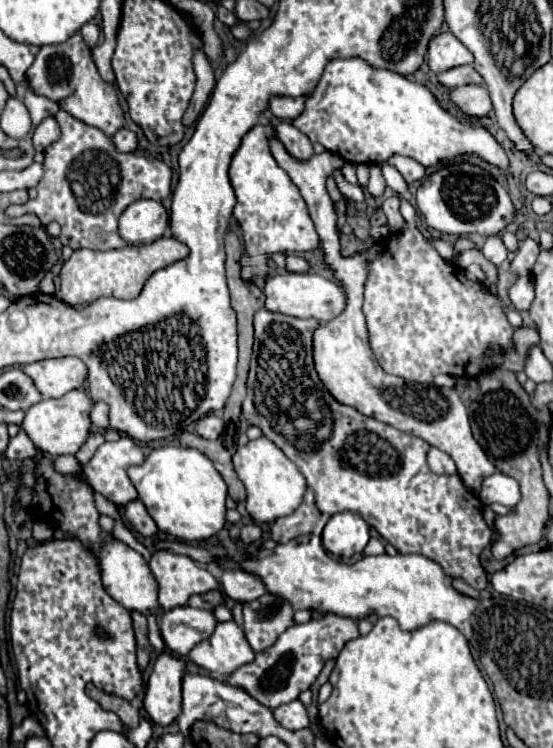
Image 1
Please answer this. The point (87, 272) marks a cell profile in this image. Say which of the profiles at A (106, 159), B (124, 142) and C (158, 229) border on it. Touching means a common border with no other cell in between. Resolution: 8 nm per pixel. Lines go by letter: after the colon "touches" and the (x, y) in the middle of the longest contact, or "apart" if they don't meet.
A: touches (100, 250)
B: apart
C: touches (146, 243)

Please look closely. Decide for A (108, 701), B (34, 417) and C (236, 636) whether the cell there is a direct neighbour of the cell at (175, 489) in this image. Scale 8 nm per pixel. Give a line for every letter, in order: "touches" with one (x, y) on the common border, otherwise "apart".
A: apart
B: apart
C: apart

